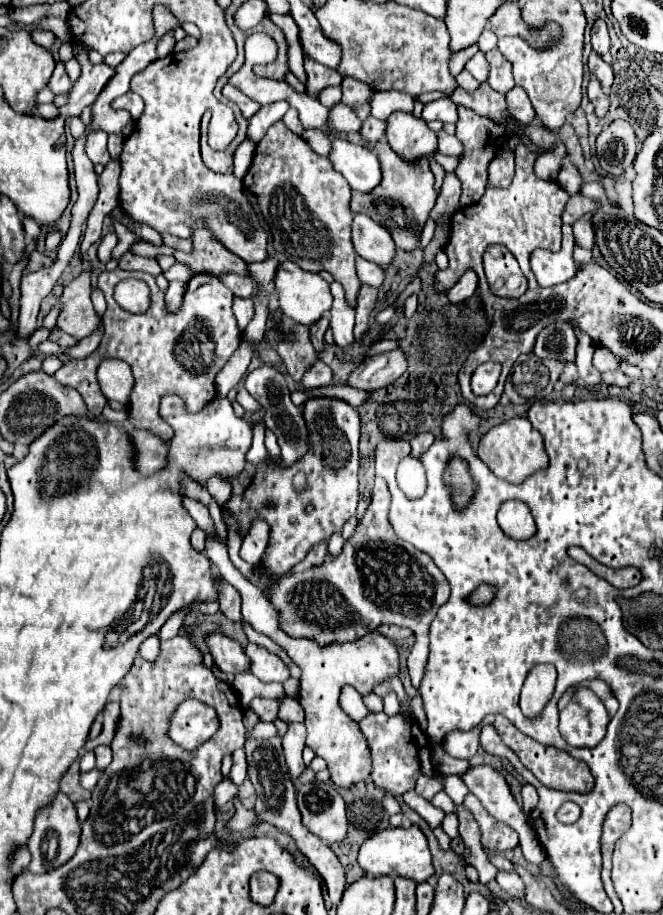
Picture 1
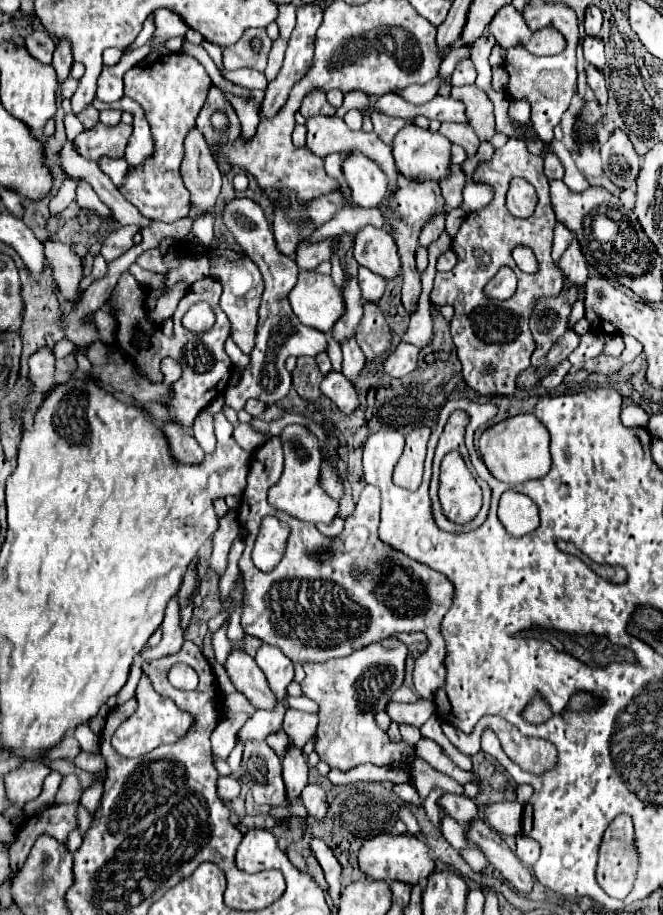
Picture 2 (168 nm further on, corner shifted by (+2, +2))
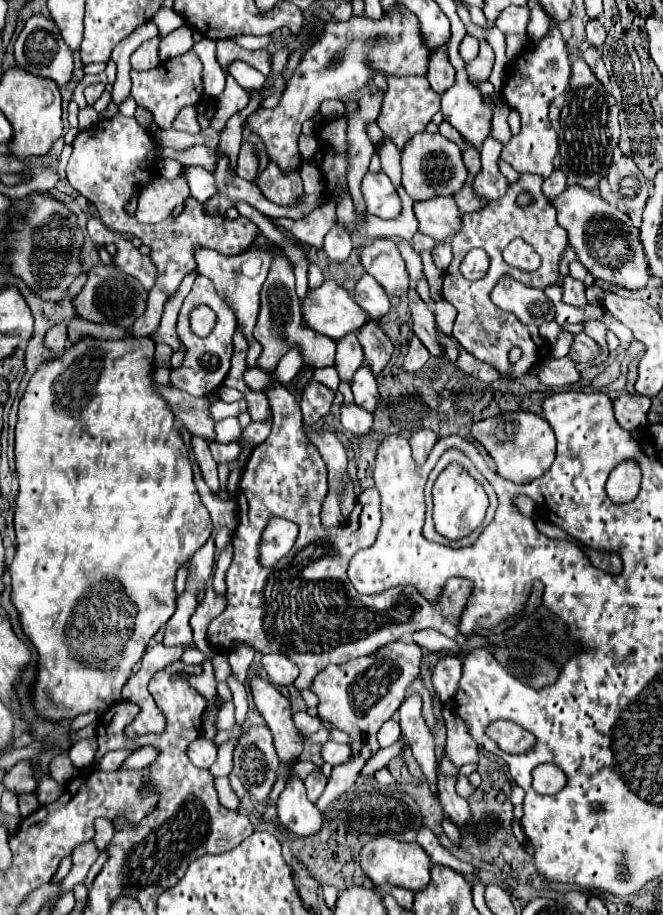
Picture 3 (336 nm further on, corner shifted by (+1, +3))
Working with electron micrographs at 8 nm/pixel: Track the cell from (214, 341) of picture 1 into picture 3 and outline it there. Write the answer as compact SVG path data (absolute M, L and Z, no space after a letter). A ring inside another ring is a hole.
M199 275L193 283L193 289L189 291L189 295L185 297L183 301L183 307L181 307L181 313L179 313L179 321L177 321L177 333L183 341L183 345L187 347L187 353L185 353L185 359L183 359L183 367L179 369L171 369L171 383L181 389L181 391L187 391L189 395L195 395L195 397L203 397L203 395L209 395L213 393L219 383L225 379L227 371L229 371L229 363L231 363L231 355L233 355L233 343L231 343L231 337L233 337L233 331L237 327L237 319L235 319L235 313L231 311L229 303L217 295L211 279ZM199 305L207 305L215 311L217 315L217 321L215 321L215 327L213 331L207 335L207 337L197 337L195 333L191 333L191 325L189 325L189 313L199 307Z

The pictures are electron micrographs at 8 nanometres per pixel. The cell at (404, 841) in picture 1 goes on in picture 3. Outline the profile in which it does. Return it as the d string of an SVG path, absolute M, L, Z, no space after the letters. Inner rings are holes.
M375 837L361 849L361 867L365 875L373 881L373 885L391 885L391 887L405 887L413 893L425 889L429 885L429 869L431 859L417 843L401 843L393 837Z

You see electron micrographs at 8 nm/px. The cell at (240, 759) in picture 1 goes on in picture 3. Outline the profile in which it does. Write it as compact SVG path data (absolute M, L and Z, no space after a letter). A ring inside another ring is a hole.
M199 737L197 741L193 741L189 747L187 747L187 757L191 759L193 765L197 765L199 769L209 769L217 757L217 747L205 739L205 737Z

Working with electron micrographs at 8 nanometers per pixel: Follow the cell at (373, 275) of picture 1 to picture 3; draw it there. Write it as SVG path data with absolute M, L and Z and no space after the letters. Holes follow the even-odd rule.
M363 275L355 287L355 301L359 307L363 307L371 319L379 321L383 315L389 313L389 297L387 293L381 289L381 285L371 277L371 275Z

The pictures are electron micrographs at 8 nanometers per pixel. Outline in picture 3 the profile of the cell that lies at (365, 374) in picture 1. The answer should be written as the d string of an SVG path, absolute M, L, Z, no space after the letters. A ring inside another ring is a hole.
M413 337L409 341L409 353L403 363L405 371L419 371L427 363L427 359L429 359L429 351L425 349L425 345L421 345L421 341L417 337Z

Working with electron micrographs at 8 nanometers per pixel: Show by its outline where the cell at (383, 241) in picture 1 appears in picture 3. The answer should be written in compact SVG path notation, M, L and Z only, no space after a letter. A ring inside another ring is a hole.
M375 239L373 245L365 247L361 253L361 263L365 271L377 279L377 283L387 291L387 295L405 295L409 289L409 273L405 261L393 241Z

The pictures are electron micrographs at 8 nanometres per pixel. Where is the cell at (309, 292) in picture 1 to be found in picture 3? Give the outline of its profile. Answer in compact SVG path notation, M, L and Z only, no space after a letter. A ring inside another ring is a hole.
M325 281L319 289L307 293L303 315L311 329L335 341L359 331L369 319L355 299L335 281Z

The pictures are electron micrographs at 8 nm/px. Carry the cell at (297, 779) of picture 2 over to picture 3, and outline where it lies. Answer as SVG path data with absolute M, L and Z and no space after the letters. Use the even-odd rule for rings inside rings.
M291 779L277 801L279 821L299 837L313 837L321 831L323 813L307 799L301 779Z

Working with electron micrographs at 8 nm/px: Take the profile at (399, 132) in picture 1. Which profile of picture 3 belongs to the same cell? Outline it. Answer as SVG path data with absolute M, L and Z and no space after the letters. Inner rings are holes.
M417 133L411 141L407 141L401 153L403 167L403 187L413 201L429 201L435 197L453 197L467 179L467 167L461 157L461 149L457 143L445 139L441 133Z

